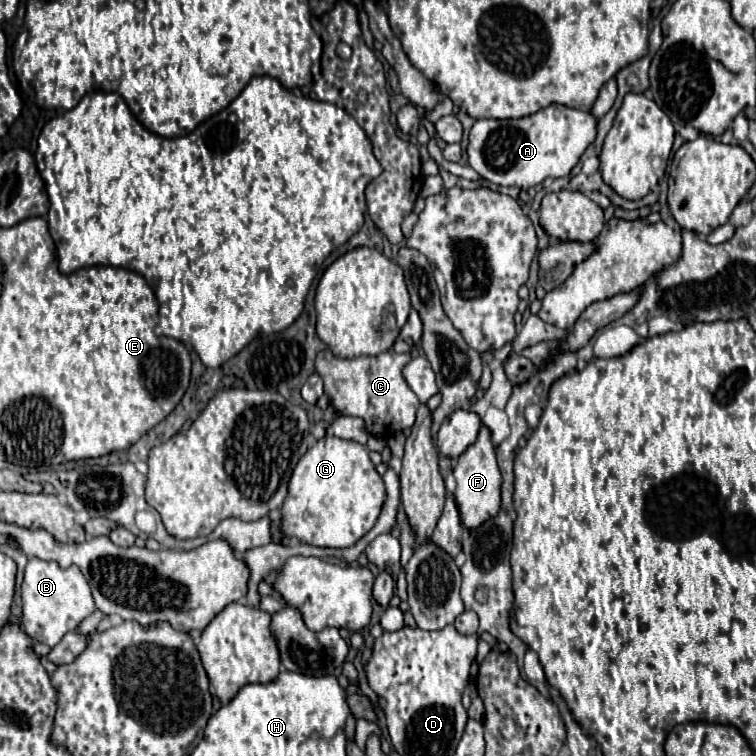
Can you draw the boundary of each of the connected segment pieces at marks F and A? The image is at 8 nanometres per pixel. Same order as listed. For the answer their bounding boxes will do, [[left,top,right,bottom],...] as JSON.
[[453,426,501,528],[469,104,597,188]]

